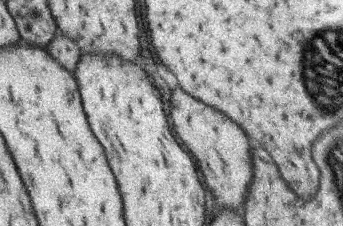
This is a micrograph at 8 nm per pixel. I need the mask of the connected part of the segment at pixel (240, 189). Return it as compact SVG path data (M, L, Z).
M181 89L173 93L171 107L173 111L169 113L169 119L177 129L177 137L197 159L197 165L203 172L207 189L215 198L215 204L223 209L239 209L239 205L245 201L247 187L251 183L251 169L253 169L253 161L249 153L251 145L247 141L245 131L237 123L227 119L223 113L189 97Z

